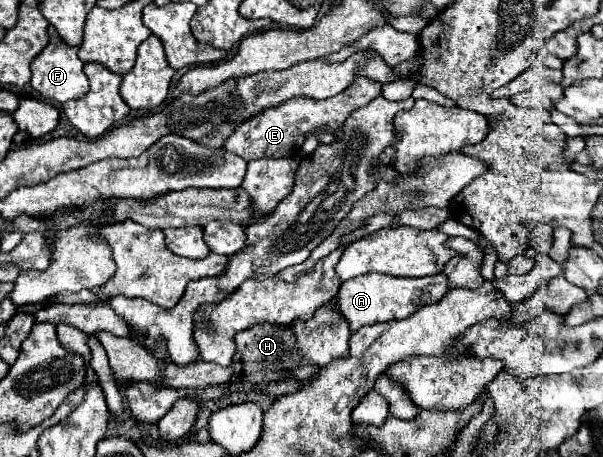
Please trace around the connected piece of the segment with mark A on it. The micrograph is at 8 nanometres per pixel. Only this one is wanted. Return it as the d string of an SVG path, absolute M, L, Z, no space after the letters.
M364 274L358 278L350 278L342 284L334 304L338 312L350 324L350 330L358 330L360 326L374 324L374 322L388 322L394 318L406 318L422 306L438 302L448 292L448 280L438 276L424 276L424 278L396 278L384 274Z

